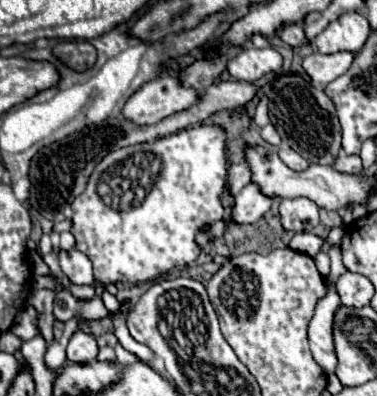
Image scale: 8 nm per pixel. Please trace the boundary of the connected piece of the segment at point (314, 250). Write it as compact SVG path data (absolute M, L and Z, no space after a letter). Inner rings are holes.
M302 232L294 235L289 246L295 251L314 257L321 250L324 242L324 239L310 232Z

